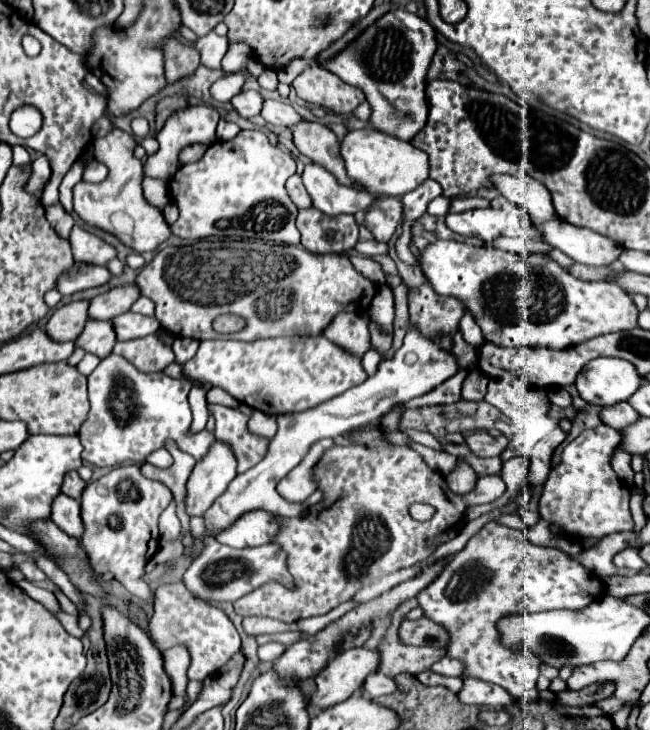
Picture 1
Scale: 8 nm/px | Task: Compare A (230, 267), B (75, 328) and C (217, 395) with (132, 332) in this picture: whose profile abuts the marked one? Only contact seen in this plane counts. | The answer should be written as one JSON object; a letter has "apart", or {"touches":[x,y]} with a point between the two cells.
{"A":{"touches":[157,320]},"B":"apart","C":"apart"}

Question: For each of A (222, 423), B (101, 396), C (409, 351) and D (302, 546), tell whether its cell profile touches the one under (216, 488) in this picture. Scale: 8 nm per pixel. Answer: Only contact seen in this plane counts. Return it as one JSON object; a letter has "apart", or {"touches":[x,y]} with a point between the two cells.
{"A":{"touches":[232,452]},"B":{"touches":[208,451]},"C":{"touches":[220,494]},"D":"apart"}

